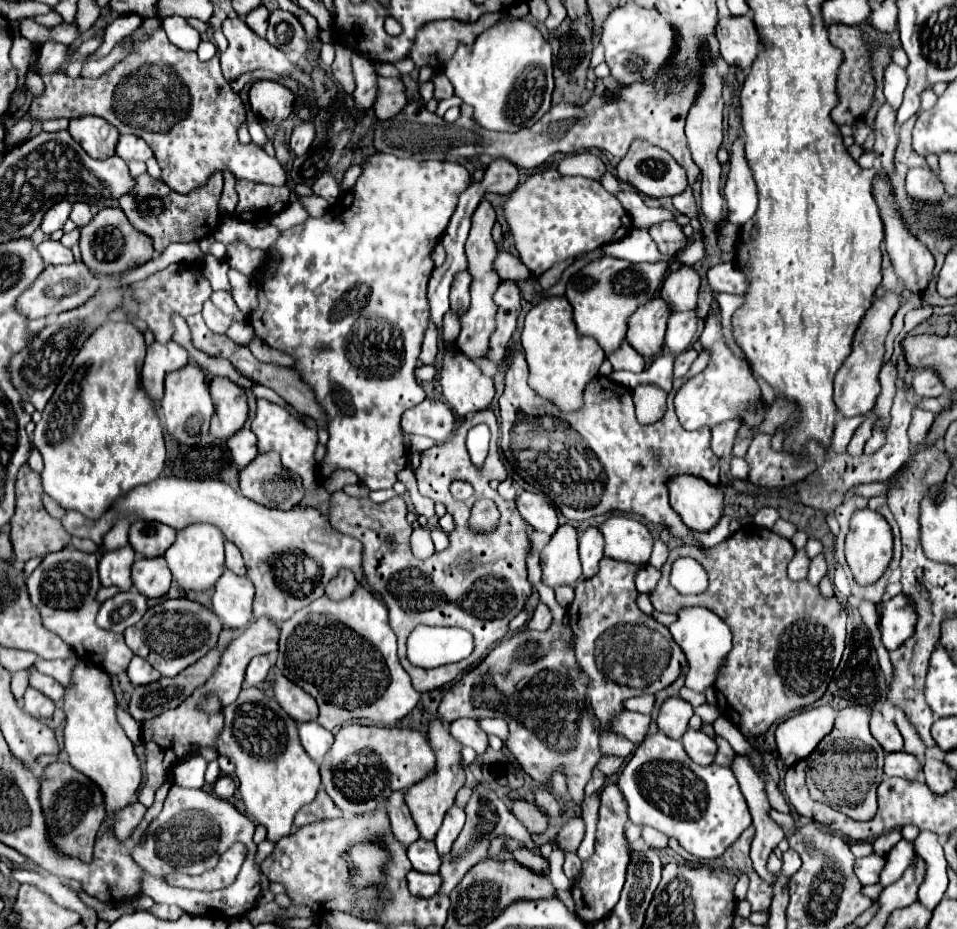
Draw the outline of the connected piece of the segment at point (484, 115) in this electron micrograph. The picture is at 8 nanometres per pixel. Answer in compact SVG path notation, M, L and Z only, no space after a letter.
M518 18L518 20L500 22L498 26L484 30L476 38L474 46L458 46L458 50L454 52L454 58L446 62L442 72L452 82L454 94L474 108L474 120L480 126L486 126L488 130L516 132L520 128L528 128L536 124L550 110L550 98L552 98L552 88L554 88L552 48L544 40L542 32L526 20Z

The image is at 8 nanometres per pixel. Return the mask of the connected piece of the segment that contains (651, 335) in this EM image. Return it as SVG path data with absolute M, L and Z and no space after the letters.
M652 298L630 316L626 340L640 356L656 356L662 352L668 316L670 310L662 298Z

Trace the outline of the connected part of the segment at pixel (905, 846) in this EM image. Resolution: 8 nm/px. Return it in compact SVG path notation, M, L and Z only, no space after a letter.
M900 840L888 854L886 854L886 866L880 874L880 884L882 886L890 886L894 884L902 874L904 870L914 862L914 846L912 842L908 840Z

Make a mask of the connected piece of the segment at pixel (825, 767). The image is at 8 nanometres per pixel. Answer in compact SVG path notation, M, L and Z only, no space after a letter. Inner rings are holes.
M848 706L838 712L834 730L822 738L818 744L818 750L810 754L808 762L810 768L806 770L806 784L810 790L810 796L818 802L824 802L838 812L854 818L854 820L870 820L876 814L876 788L882 782L882 766L886 752L882 746L874 740L868 728L870 714L862 710L860 706ZM840 744L848 744L848 748L838 748Z

